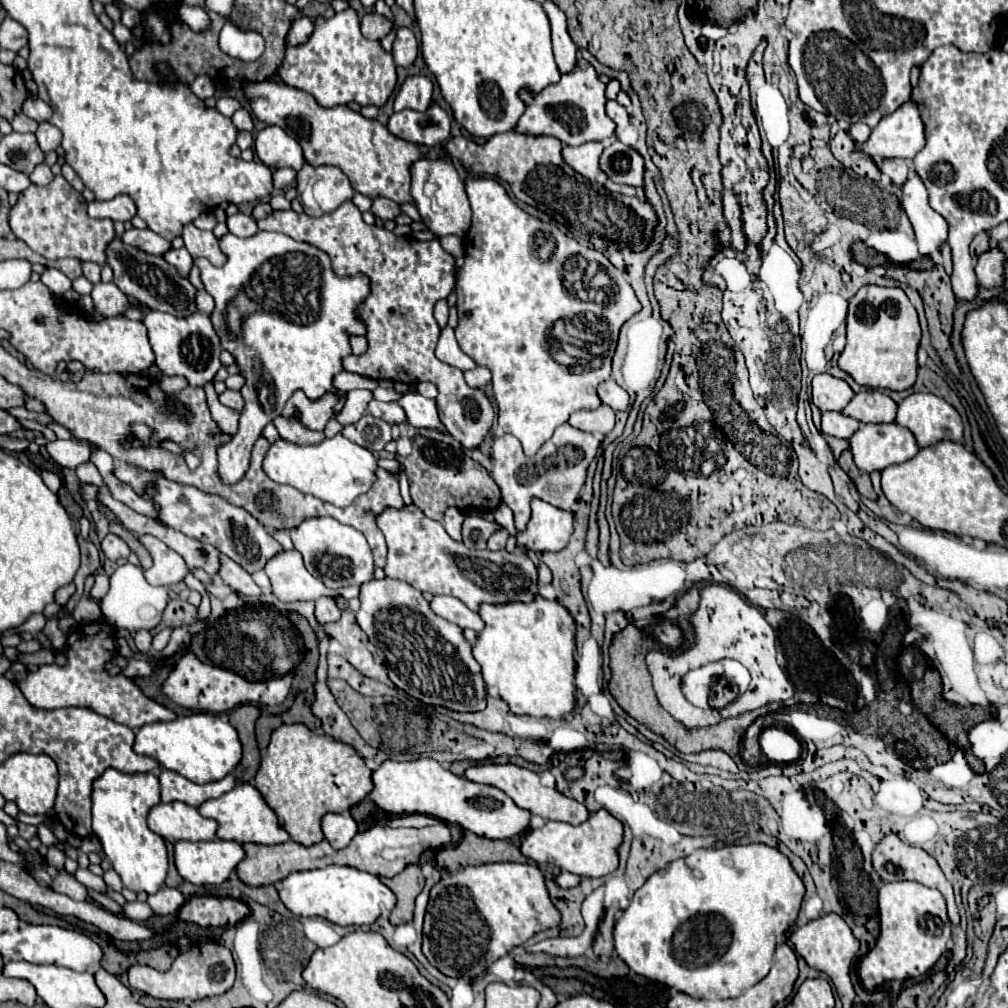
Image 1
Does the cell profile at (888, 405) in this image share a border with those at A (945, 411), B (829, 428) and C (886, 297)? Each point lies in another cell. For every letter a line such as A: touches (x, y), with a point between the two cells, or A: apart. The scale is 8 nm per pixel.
A: touches (896, 413)
B: touches (851, 417)
C: touches (873, 388)

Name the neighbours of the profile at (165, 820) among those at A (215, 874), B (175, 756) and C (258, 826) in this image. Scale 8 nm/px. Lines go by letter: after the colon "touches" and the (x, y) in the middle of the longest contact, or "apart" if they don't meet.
A: touches (194, 841)
B: apart
C: touches (211, 819)

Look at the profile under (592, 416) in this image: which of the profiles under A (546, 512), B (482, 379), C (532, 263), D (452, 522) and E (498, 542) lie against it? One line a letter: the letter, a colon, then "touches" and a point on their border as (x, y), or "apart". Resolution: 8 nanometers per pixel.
A: apart
B: apart
C: touches (582, 409)
D: apart
E: apart

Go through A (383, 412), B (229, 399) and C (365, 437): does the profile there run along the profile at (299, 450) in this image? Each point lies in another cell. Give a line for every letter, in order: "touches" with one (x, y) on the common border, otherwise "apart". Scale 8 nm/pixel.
A: apart
B: apart
C: touches (356, 443)

